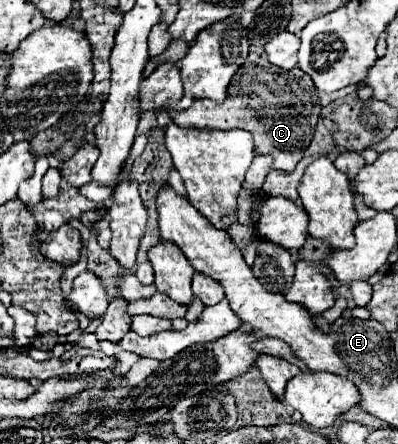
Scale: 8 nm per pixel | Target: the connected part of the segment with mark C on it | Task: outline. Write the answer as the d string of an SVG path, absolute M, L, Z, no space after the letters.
M265 55L259 57L255 63L245 63L239 73L233 77L229 89L227 89L227 101L217 103L211 99L199 99L193 101L193 105L185 111L167 109L173 123L179 127L191 127L191 129L247 129L253 133L255 151L259 155L271 153L275 157L275 163L281 171L295 169L295 165L301 161L305 149L309 147L317 121L321 117L321 103L317 89L299 67L295 69L275 69L267 61Z

